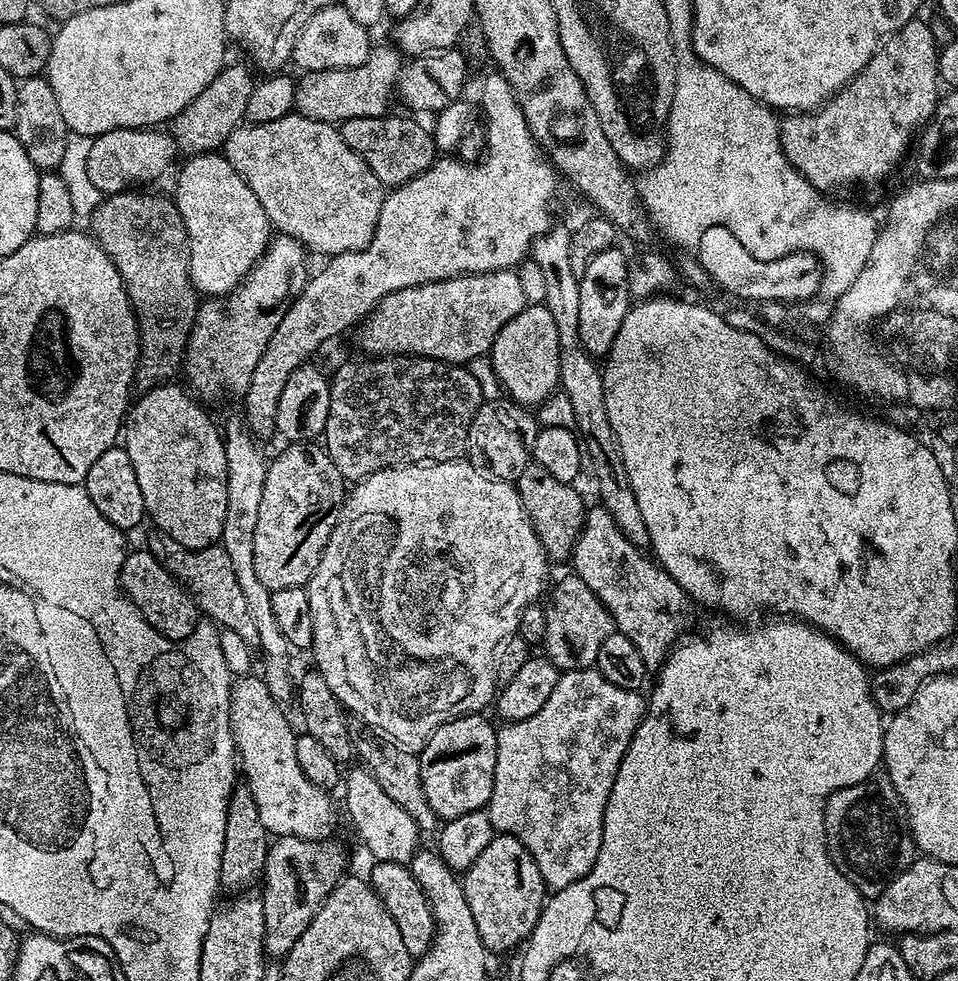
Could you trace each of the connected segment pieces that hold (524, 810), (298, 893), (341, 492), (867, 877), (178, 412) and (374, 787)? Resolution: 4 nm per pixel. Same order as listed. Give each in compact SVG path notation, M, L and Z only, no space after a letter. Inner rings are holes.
M581 670L579 672L564 672L561 675L557 685L554 686L553 693L546 700L546 704L532 717L525 720L505 723L496 734L496 765L494 766L494 786L492 787L492 796L488 799L487 814L492 823L493 829L497 833L513 836L526 846L528 853L534 858L538 870L542 874L545 885L549 889L559 890L570 886L574 882L581 880L594 866L594 862L600 853L602 846L602 826L604 825L604 811L606 802L610 798L610 790L614 786L614 778L618 774L620 764L624 760L626 750L632 741L632 735L636 732L636 727L644 721L644 709L646 700L640 692L631 692L622 690L595 670Z
M281 836L268 849L262 877L264 897L264 950L269 957L290 954L302 930L310 926L316 911L345 875L344 852L332 838L303 840Z
M292 442L270 460L265 484L262 486L262 502L258 507L258 524L254 535L254 574L271 593L283 588L299 588L307 585L324 553L330 534L336 529L340 508L346 499L346 481L338 474L338 466L319 443Z
M887 782L872 783L836 788L824 807L824 837L828 856L836 869L865 898L880 896L885 884L897 871L898 864L900 868L909 868L918 856L911 832L902 831L902 805L899 794ZM899 852L900 862L896 864L896 855Z
M169 382L152 388L139 397L137 404L135 401L129 407L122 425L122 447L130 456L134 474L138 474L138 486L142 486L147 515L161 528L157 529L173 545L207 548L219 541L226 517L227 462L224 437L221 429L215 428L211 418L199 408L201 405L183 387L175 388L174 385Z
M356 766L352 773L347 773L343 781L344 804L348 807L348 816L352 819L352 824L356 827L356 832L360 835L362 843L368 847L368 852L372 855L373 861L385 860L395 864L407 865L412 859L412 855L418 851L422 833L416 827L416 823L398 802L391 800L378 782L369 774L367 768Z

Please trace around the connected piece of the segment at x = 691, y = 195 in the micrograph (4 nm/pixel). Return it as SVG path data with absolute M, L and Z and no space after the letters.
M688 54L685 60L683 57L682 63L676 69L673 104L666 125L664 156L659 164L641 171L635 177L636 194L640 197L644 211L648 213L649 221L659 231L661 228L680 248L695 250L700 245L702 234L706 234L706 230L710 230L710 226L722 226L726 230L730 230L730 234L734 234L734 238L738 238L738 242L742 242L742 246L746 246L746 250L750 250L750 254L754 254L754 258L759 260L777 260L783 256L813 252L824 263L824 268L822 267L822 292L825 292L830 298L837 298L844 291L849 290L858 274L862 273L862 268L866 264L870 250L874 247L878 231L878 220L876 222L870 213L863 212L860 208L835 208L834 205L827 204L824 201L827 199L817 192L814 185L806 182L806 178L802 174L798 174L798 170L794 170L794 166L786 158L786 154L782 150L782 142L780 141L781 121L778 119L778 116L776 120L776 116L777 113L773 109L761 104L756 97L750 95L744 88L739 88L733 80L726 78L726 74L722 74L718 69L711 68L708 64L697 60L695 55Z

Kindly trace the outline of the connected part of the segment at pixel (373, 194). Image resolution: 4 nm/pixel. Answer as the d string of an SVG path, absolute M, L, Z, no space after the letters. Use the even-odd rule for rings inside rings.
M289 114L274 122L235 128L222 149L230 166L254 190L262 210L277 233L292 236L309 253L321 252L324 258L343 252L361 252L374 238L386 195L385 185L366 166L366 162L340 136L339 127Z

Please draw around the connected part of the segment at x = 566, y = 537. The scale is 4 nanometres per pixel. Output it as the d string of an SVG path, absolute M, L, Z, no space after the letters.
M529 462L526 470L514 482L516 493L520 496L520 504L524 507L524 515L532 523L534 534L538 534L538 542L542 542L544 552L549 561L567 561L576 548L576 539L584 529L586 503L580 497L579 487L558 482L547 470L542 470L534 462Z

